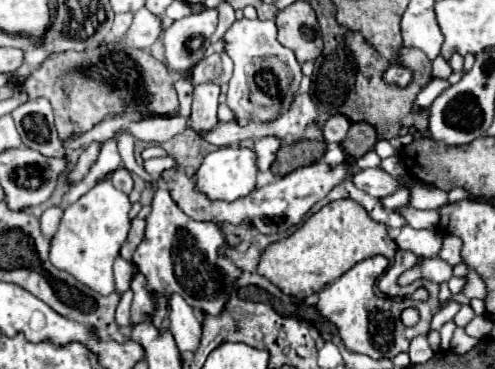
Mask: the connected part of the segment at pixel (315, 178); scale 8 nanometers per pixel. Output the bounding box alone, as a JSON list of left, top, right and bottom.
[160,160,360,234]

